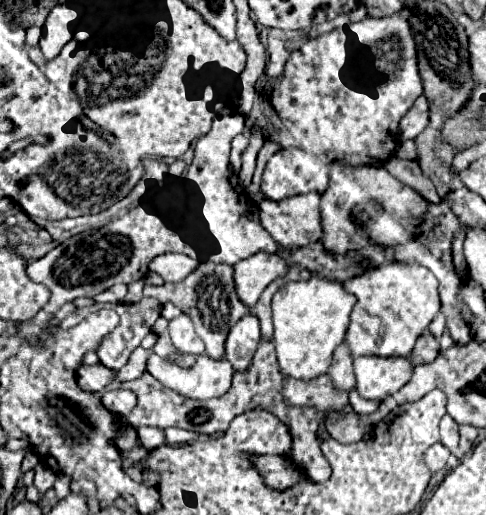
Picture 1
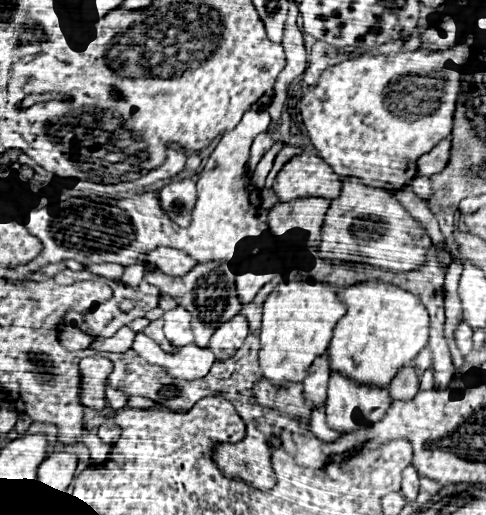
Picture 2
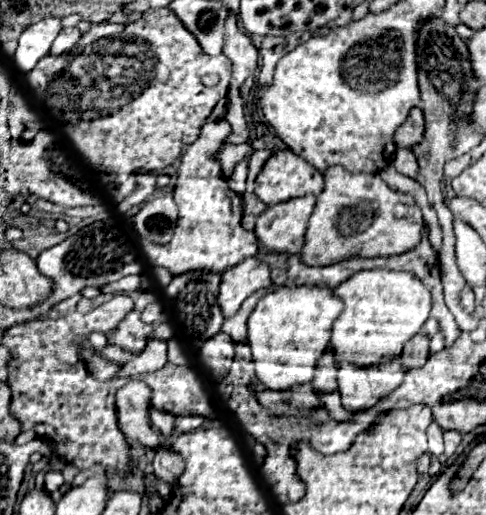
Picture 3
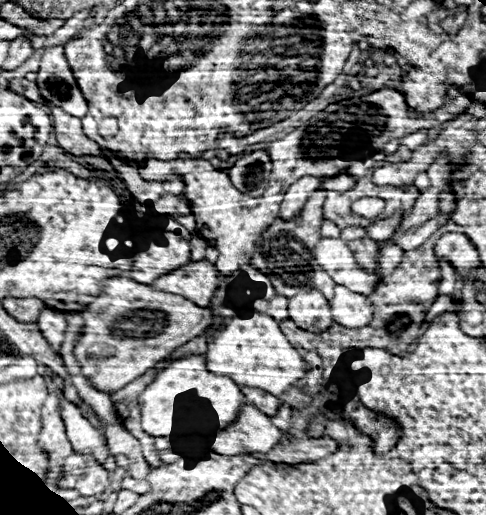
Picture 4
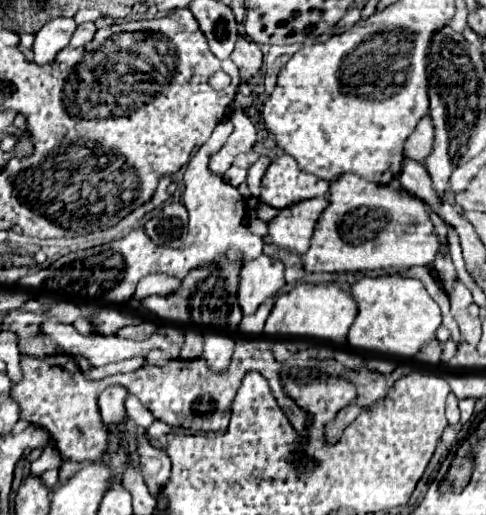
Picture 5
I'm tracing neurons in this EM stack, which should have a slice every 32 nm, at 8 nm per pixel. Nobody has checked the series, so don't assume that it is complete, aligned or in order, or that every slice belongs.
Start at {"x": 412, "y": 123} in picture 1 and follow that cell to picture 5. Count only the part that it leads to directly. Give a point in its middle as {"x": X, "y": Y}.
{"x": 420, "y": 144}

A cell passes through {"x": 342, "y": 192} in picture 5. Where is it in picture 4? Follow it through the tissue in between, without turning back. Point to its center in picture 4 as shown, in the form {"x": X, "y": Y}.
{"x": 139, "y": 324}

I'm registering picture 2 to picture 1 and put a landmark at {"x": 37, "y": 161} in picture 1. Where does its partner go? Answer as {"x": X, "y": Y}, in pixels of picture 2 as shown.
{"x": 54, "y": 118}

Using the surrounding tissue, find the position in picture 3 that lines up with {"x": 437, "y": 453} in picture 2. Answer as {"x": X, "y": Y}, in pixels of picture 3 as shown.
{"x": 456, "y": 405}

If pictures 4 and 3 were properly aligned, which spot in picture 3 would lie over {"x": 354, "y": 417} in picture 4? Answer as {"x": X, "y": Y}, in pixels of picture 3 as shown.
{"x": 281, "y": 452}

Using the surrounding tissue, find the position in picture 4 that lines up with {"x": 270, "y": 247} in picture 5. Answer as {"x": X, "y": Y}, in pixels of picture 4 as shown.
{"x": 220, "y": 277}

